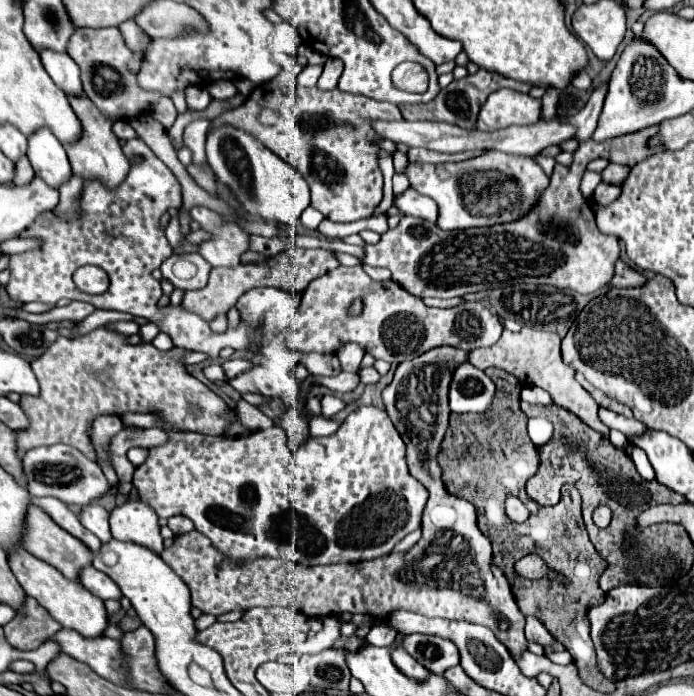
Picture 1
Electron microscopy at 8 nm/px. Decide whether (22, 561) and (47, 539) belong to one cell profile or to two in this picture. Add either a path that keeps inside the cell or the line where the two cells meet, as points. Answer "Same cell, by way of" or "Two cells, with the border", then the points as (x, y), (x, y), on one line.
Two cells, with the border (23, 548), (23, 550), (28, 551), (34, 557), (53, 565), (66, 579), (81, 583)

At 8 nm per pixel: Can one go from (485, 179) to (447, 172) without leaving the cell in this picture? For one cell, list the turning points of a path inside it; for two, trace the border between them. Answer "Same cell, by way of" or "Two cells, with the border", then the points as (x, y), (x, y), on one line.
Same cell, by way of (466, 169)

